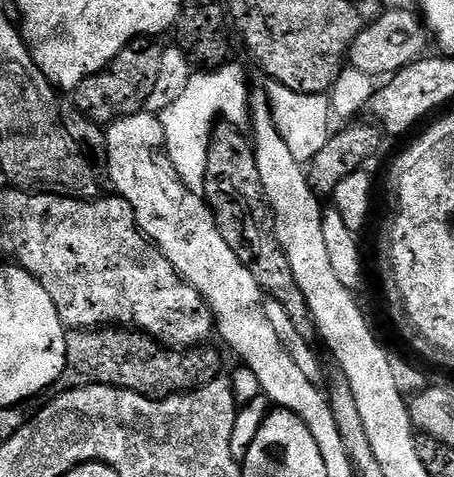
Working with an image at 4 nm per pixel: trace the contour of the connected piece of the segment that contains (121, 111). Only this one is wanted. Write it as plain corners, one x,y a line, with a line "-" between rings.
155,38
134,40
105,70
87,76
85,82
73,89
73,101
76,107
87,115
94,124
106,126
114,120
129,118
133,114
144,111
147,107
149,93
157,83
157,73
161,67
161,54
164,45

